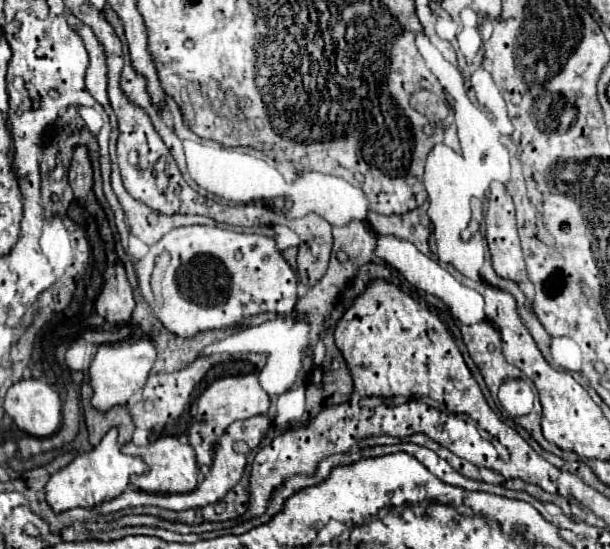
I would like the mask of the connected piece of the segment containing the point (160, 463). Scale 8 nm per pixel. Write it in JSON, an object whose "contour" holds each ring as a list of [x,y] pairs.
{"contour":[[[164,436],[146,446],[136,446],[130,442],[130,444],[122,446],[122,452],[140,456],[150,466],[148,474],[130,478],[130,484],[138,490],[144,490],[144,492],[192,492],[198,486],[198,464],[196,464],[194,448],[190,444],[180,442],[174,436]]]}

